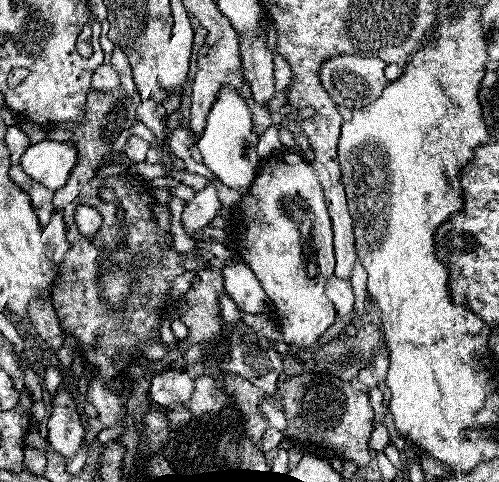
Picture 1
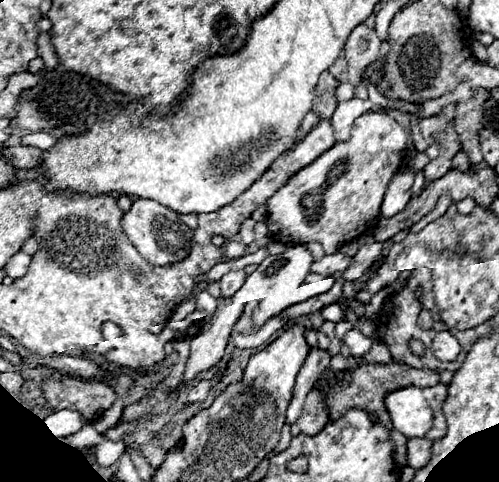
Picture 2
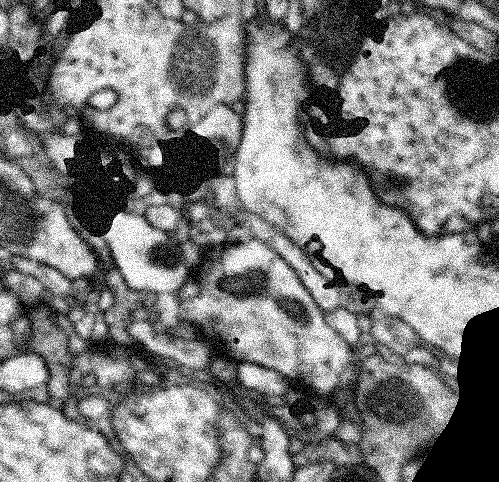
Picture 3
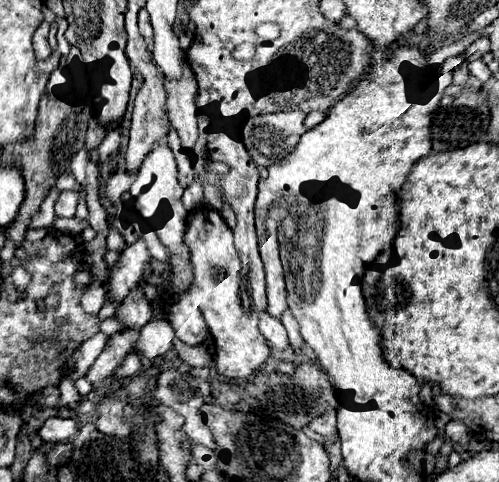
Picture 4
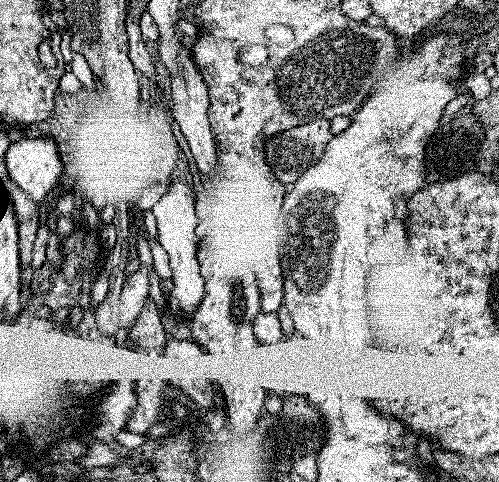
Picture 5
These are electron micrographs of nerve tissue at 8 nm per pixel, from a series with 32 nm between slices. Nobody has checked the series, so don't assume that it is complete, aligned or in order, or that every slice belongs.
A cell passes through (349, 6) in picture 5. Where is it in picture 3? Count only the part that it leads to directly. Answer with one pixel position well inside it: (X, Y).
(172, 6)

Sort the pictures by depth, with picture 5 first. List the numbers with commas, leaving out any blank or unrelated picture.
5, 4, 1, 2, 3

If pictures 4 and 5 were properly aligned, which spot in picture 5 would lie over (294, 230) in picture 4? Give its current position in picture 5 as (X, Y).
(300, 242)

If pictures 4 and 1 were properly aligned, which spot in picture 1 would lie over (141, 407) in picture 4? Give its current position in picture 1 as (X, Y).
(224, 383)

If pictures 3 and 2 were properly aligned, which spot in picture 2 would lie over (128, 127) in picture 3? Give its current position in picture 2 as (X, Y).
(144, 313)

